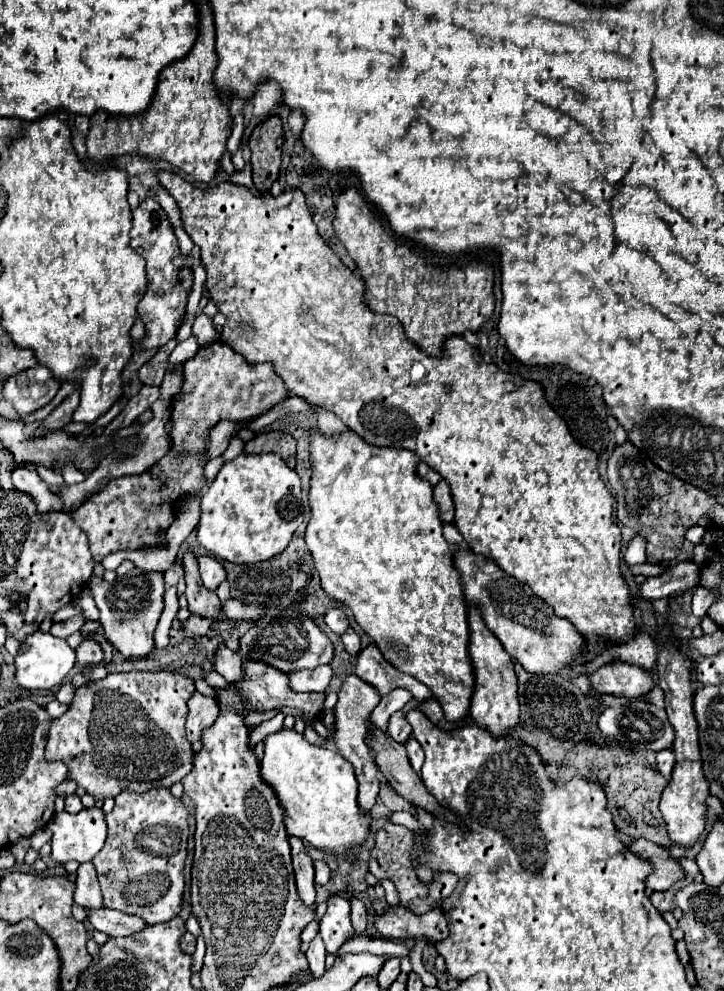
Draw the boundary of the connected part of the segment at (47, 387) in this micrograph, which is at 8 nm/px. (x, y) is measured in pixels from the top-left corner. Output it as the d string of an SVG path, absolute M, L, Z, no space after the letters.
M35 364L5 380L3 398L17 410L19 416L27 416L49 404L59 388L61 384L53 378L49 368Z

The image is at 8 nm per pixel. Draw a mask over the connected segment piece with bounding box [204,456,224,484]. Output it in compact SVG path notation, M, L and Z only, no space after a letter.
M221 456L213 458L207 462L204 468L207 484L210 484L215 479L223 464L224 460Z

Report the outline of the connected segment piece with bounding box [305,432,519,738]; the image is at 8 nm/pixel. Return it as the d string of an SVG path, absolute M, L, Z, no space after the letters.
M311 432L311 460L311 520L305 530L305 542L311 550L323 590L353 610L357 624L373 638L387 662L431 690L449 722L465 720L471 708L471 716L481 728L495 738L505 736L519 722L513 662L477 610L469 610L467 622L461 574L455 570L453 554L441 532L443 522L433 502L433 486L417 474L417 454L399 448L377 448L353 432L345 432L337 438Z

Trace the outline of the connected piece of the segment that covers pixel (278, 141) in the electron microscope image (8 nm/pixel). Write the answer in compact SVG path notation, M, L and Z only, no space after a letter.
M279 116L261 122L251 134L253 182L259 192L269 192L279 176L283 148L283 126Z

